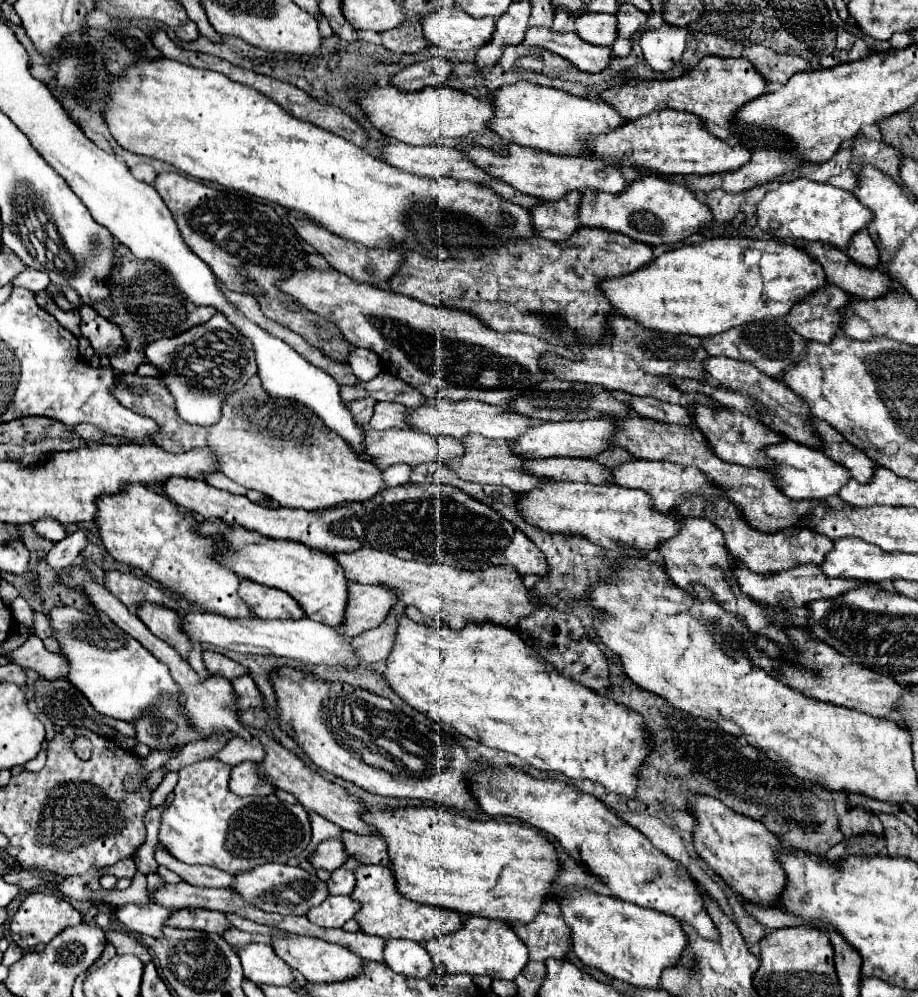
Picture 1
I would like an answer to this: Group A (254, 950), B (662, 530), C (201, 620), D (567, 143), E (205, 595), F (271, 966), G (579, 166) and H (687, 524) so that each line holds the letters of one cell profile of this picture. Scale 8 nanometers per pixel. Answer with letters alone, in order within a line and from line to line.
A F
B
C
D
E
G
H

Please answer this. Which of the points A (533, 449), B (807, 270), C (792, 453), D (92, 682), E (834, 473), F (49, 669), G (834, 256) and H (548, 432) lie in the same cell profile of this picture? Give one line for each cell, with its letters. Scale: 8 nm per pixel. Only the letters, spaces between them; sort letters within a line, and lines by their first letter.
A H
B
C E
D
F
G

